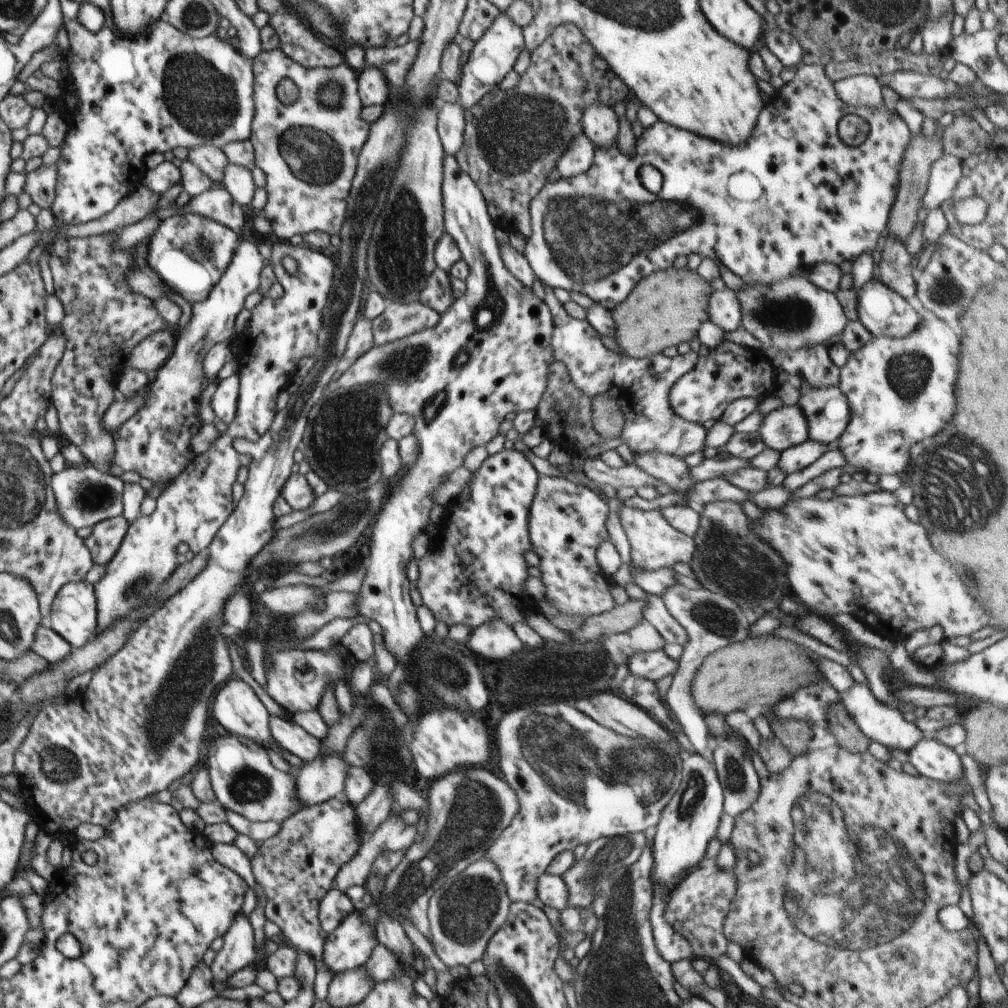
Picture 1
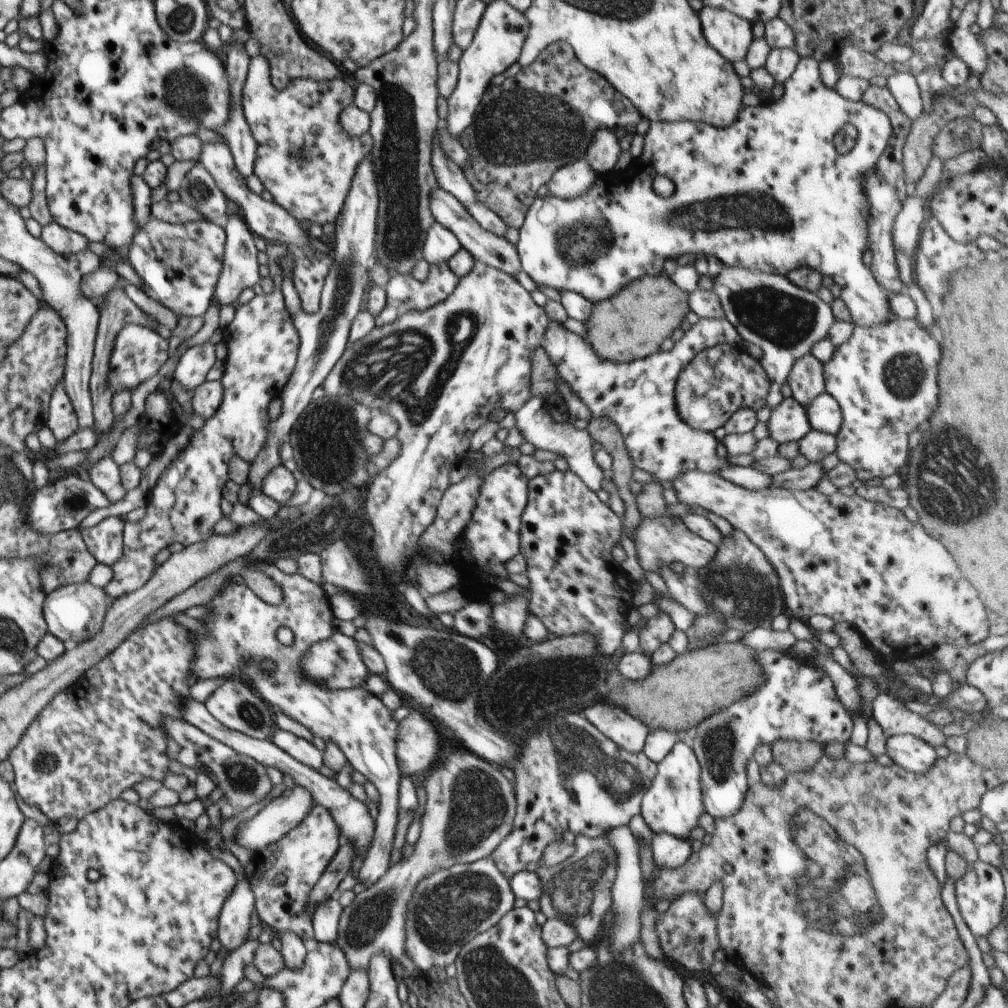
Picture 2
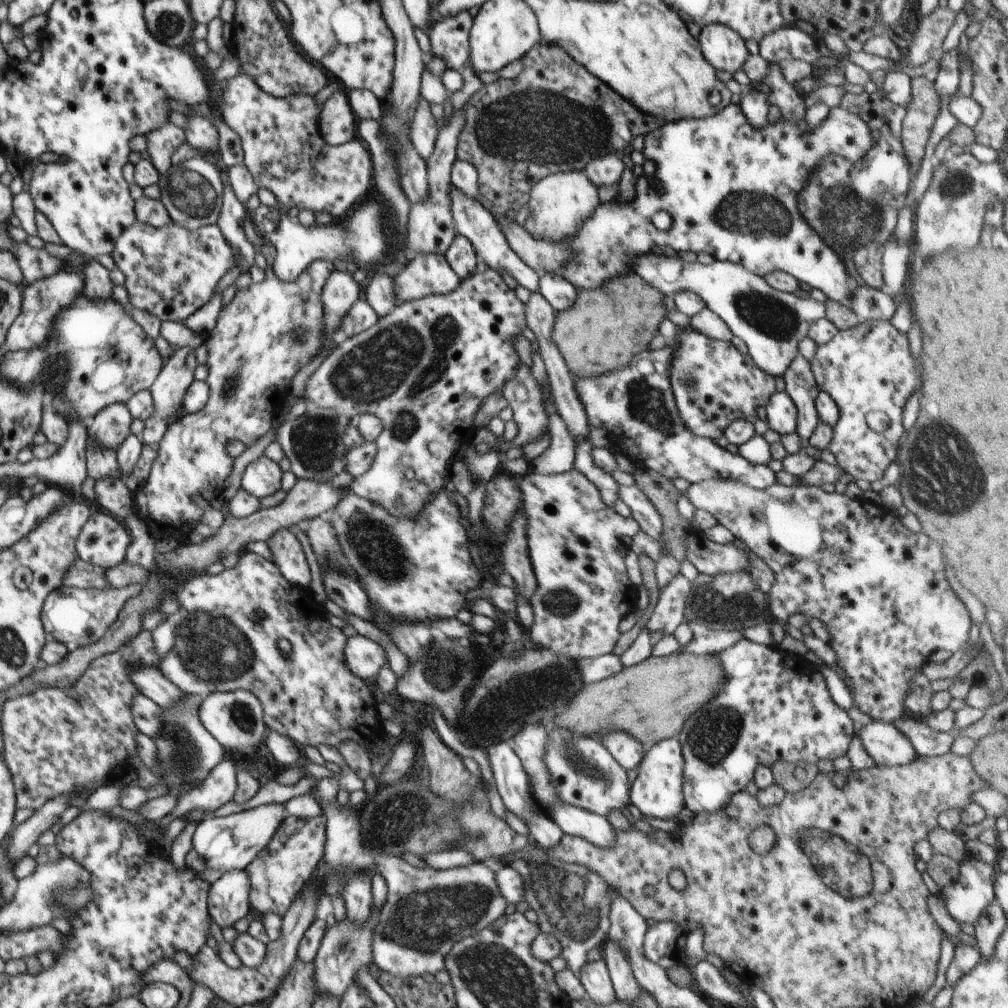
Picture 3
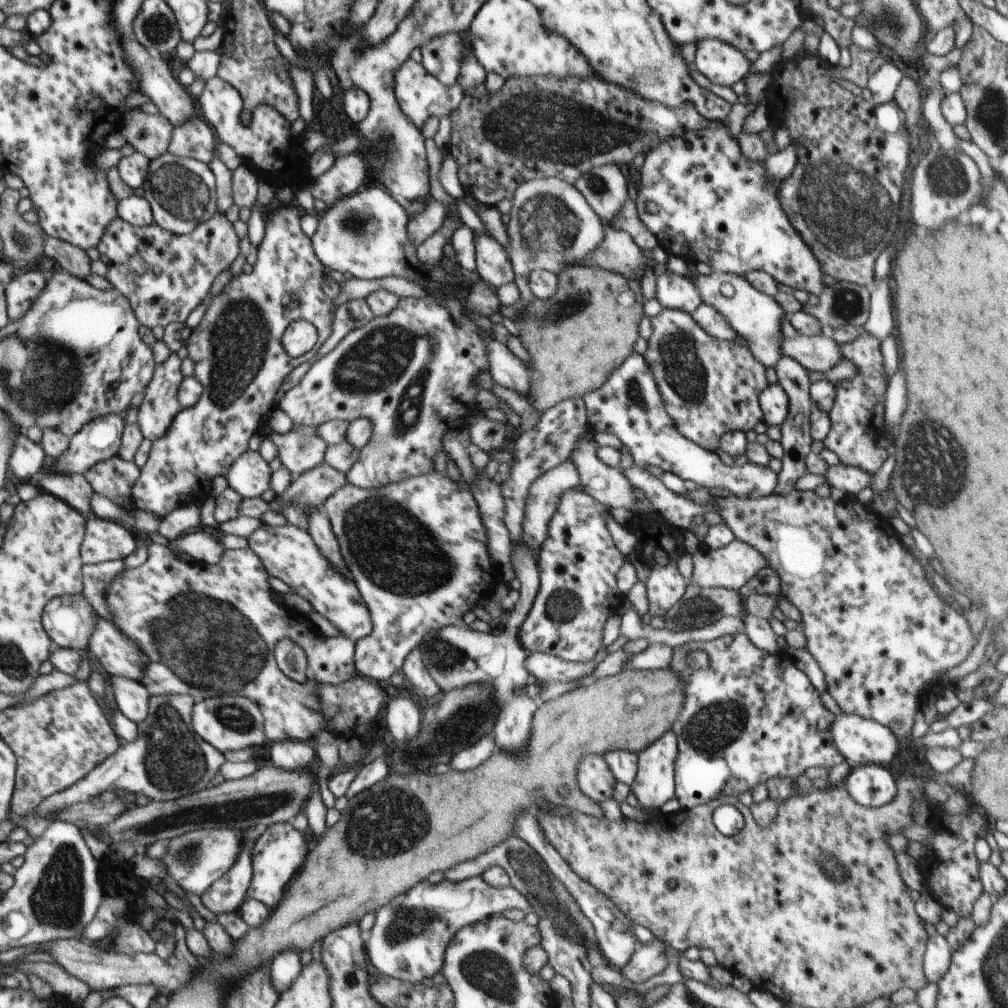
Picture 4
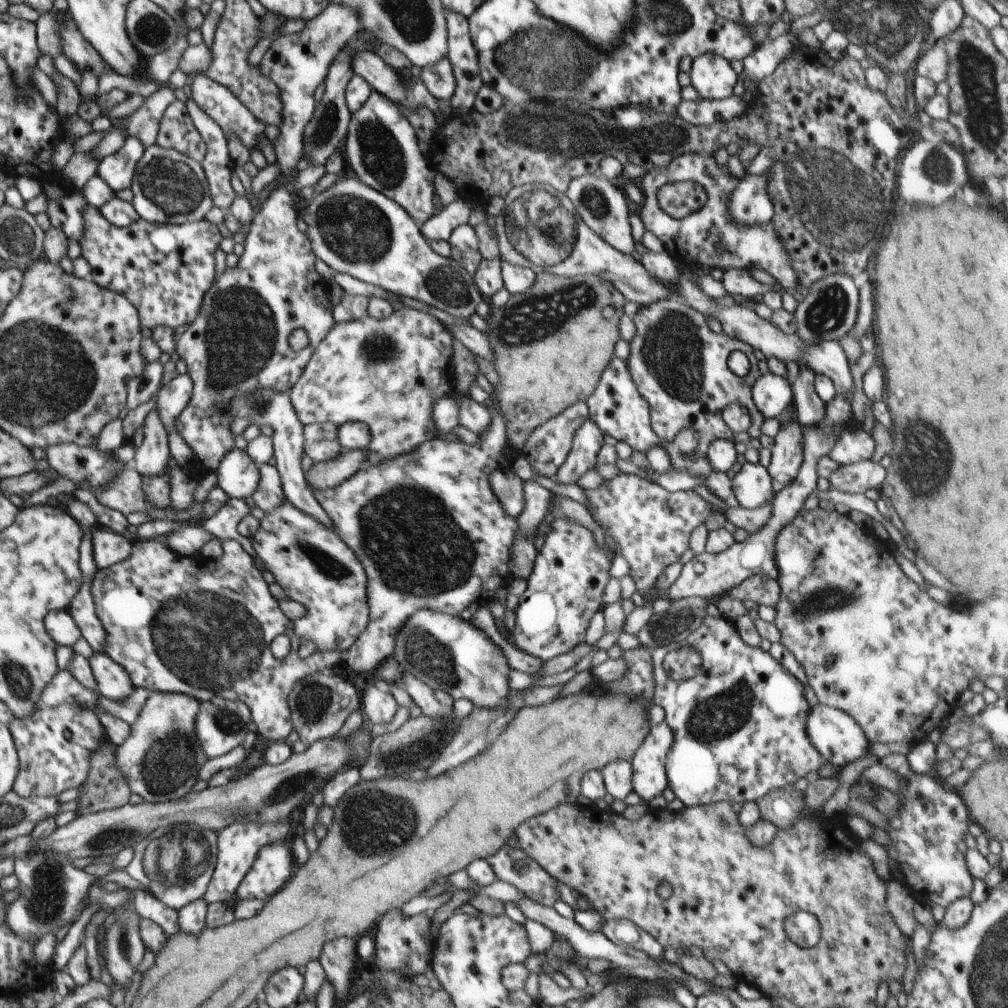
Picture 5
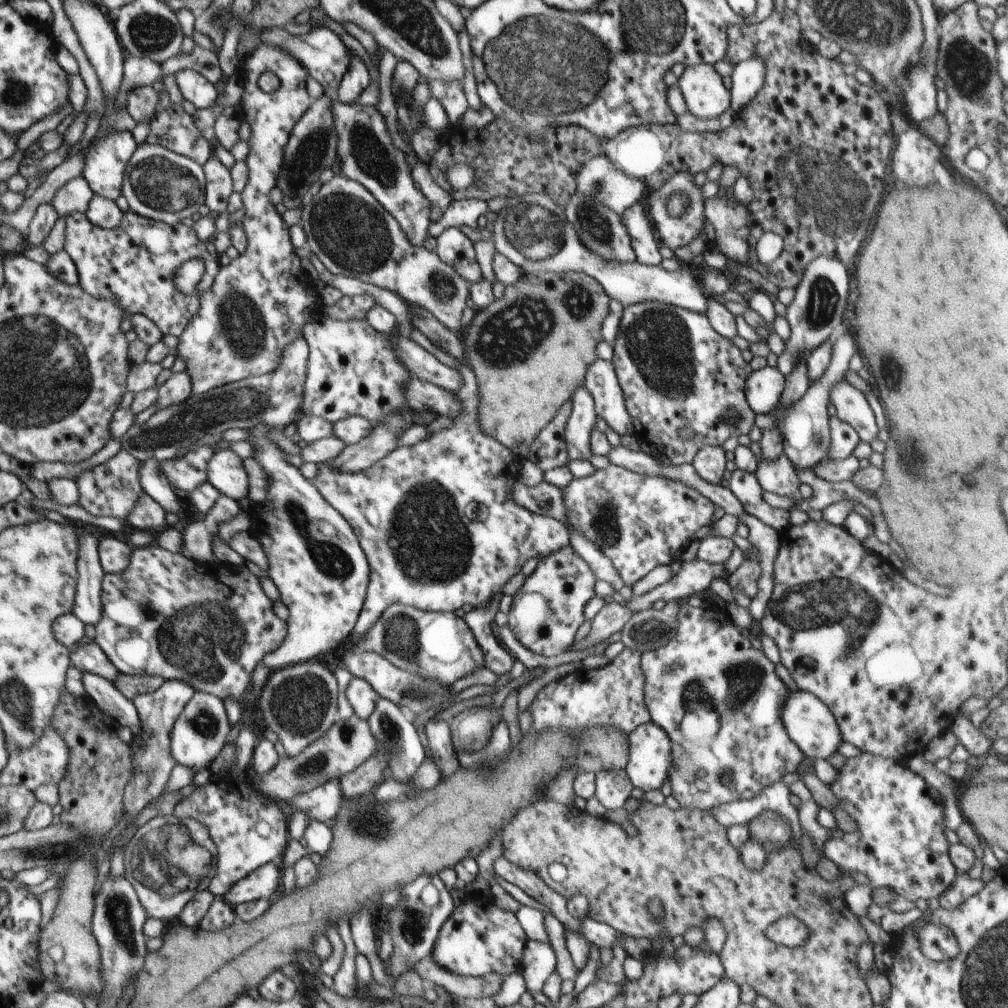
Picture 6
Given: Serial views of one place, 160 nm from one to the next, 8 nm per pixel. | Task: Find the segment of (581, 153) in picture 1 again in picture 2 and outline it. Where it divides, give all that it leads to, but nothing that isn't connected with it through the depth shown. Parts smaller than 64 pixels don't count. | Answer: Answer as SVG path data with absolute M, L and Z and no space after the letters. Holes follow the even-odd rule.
M576 160L572 164L558 168L549 179L547 189L550 196L556 198L576 198L586 194L596 182L596 172L587 160Z

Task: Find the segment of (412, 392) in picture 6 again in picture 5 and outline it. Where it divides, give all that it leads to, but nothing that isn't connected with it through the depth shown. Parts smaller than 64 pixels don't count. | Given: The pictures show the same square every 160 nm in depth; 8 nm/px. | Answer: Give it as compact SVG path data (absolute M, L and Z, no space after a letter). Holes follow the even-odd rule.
M455 391L449 396L459 405L459 424L461 426L476 433L476 435L488 430L488 426L492 422L492 414L488 412L488 409L459 391Z

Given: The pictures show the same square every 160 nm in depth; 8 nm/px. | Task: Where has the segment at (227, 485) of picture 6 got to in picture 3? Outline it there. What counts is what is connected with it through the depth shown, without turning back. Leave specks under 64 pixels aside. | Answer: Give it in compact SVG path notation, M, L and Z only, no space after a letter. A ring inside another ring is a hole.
M264 455L247 466L241 488L259 499L273 495L281 489L282 474L278 463Z

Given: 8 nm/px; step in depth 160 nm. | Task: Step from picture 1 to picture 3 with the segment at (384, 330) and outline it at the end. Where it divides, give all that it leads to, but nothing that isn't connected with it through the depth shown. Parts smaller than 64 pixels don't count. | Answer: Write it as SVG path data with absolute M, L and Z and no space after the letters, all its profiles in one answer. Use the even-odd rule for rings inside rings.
M423 254L409 261L406 269L394 277L393 289L398 304L430 295L445 295L458 288L461 278L452 270L445 255Z

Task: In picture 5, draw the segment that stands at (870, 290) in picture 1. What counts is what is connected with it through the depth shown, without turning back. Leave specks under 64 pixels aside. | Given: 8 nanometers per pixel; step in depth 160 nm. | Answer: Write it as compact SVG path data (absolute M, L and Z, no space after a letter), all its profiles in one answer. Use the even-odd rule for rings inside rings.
M681 154L674 158L664 168L648 167L642 183L638 186L643 194L642 210L640 217L646 231L652 232L664 245L665 252L678 263L696 268L720 269L751 269L764 270L774 277L783 290L793 292L796 287L796 274L794 268L790 268L790 254L780 240L772 221L760 226L738 226L730 212L728 212L728 200L732 190L740 184L736 176L728 174L728 167L718 166L714 155ZM677 180L690 180L700 184L706 190L707 202L698 210L688 214L686 218L676 220L668 216L658 205L657 194L662 186Z

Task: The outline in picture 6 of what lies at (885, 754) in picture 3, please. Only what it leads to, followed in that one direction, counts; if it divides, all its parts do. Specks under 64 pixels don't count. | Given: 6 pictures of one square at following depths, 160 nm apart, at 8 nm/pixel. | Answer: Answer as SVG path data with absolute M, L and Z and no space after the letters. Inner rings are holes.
M802 689L790 690L790 694L784 702L784 708L782 708L782 724L786 728L786 734L790 736L790 740L800 747L807 758L827 760L844 743L834 714L826 708L824 702L816 698L816 695Z

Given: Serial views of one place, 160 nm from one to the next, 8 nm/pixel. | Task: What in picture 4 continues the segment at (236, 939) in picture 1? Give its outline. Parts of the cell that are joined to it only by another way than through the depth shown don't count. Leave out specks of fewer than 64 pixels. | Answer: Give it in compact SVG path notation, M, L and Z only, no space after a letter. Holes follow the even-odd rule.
M245 829L242 836L243 850L235 865L201 894L204 906L216 915L239 912L243 902L248 899L247 890L253 877L251 852L256 842L256 832Z

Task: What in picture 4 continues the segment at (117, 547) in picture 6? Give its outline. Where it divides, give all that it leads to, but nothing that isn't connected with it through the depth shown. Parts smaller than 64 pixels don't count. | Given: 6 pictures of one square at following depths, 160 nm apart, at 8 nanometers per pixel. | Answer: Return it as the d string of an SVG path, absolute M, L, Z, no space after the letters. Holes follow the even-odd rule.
M96 516L88 517L85 525L80 551L84 565L125 560L134 555L139 539L128 527Z

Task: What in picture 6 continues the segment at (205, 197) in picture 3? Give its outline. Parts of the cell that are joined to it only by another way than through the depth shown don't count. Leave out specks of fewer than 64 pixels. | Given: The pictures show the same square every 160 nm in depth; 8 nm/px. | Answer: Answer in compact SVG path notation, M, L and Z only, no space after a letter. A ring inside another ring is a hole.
M144 142L138 145L127 161L122 186L122 195L130 205L129 211L146 216L146 206L178 214L178 218L204 212L205 173L203 166L186 156L175 154L159 145Z

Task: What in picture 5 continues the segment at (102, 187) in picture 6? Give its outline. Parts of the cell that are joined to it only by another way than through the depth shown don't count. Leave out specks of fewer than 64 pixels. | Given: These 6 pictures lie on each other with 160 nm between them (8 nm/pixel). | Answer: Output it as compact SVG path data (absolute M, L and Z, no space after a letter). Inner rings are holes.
M128 136L118 152L110 154L98 164L96 175L112 188L112 192L130 188L136 164L144 154L144 148L136 136Z

